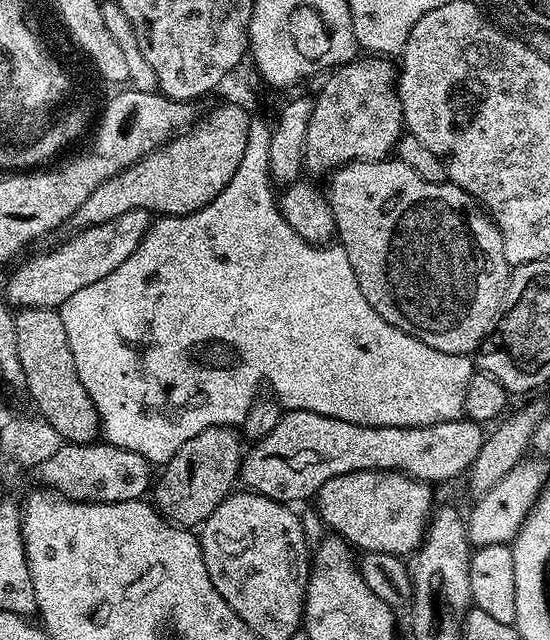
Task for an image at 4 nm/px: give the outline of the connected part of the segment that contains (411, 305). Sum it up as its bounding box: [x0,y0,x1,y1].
[325,158,512,356]

